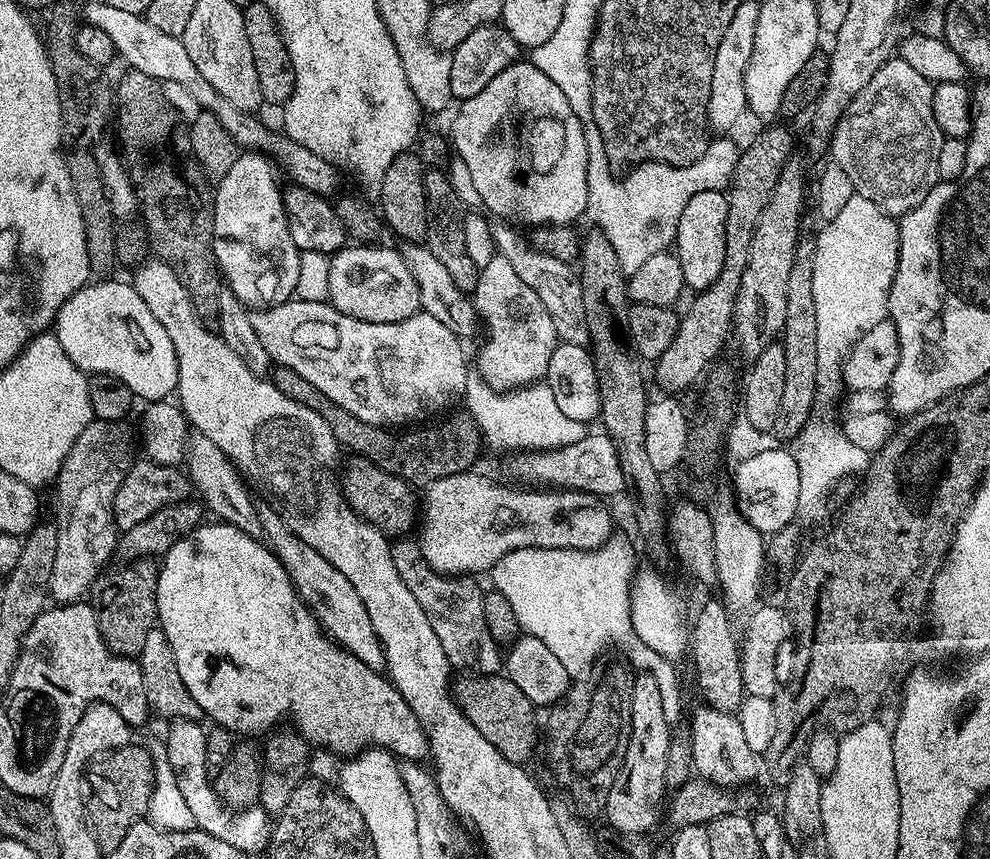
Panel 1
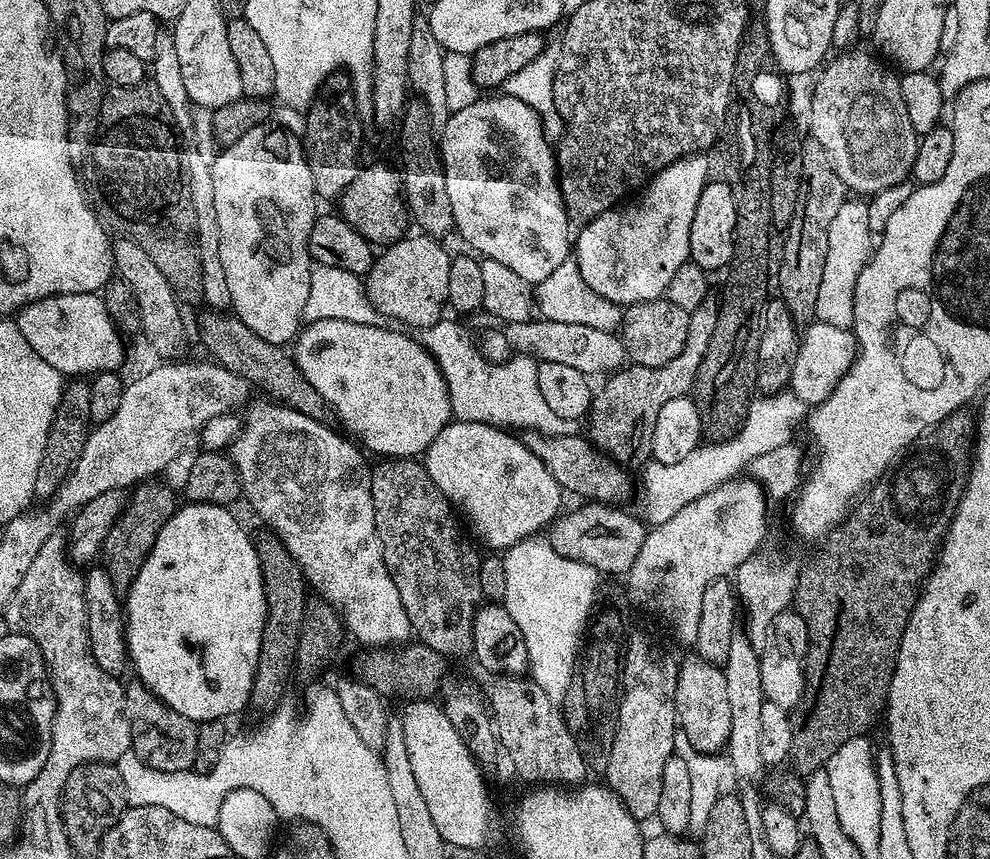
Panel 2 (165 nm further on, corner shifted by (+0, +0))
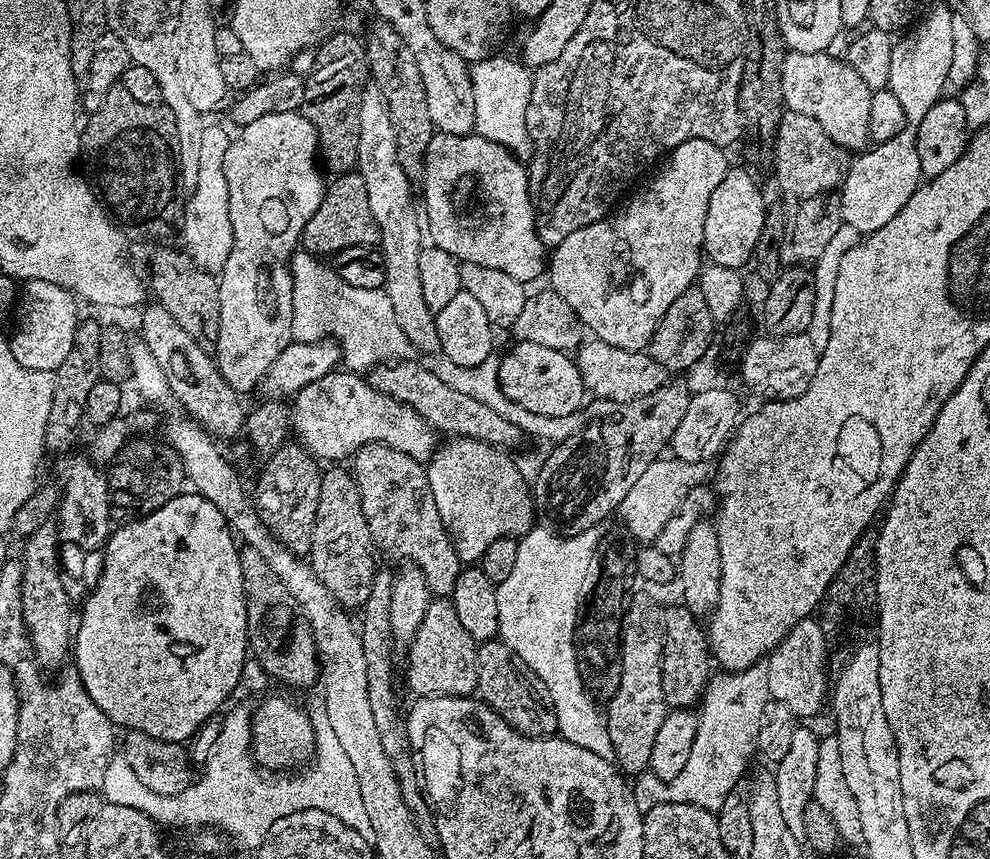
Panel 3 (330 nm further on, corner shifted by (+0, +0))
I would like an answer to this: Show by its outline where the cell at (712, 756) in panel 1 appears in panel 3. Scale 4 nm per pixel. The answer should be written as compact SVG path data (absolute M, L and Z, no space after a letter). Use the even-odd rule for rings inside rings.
M676 602L673 608L665 607L662 694L669 709L684 710L689 706L699 705L713 675L712 668L714 669L714 660L710 655L708 634L701 621L683 603Z

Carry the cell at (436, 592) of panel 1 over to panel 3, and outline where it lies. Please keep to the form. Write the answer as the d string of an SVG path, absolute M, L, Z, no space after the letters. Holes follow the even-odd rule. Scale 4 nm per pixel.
M367 444L356 451L350 468L356 477L358 494L362 498L362 514L366 514L366 526L370 526L373 545L383 555L385 552L396 560L404 560L400 562L411 562L415 568L422 570L433 597L451 597L452 588L458 582L458 574L462 570L462 563L443 526L442 517L438 514L425 465L419 460L410 458L410 454L402 450L394 450L385 444Z

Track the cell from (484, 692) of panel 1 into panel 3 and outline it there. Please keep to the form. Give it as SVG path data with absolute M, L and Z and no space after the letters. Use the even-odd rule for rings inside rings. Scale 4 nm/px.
M241 547L240 565L251 659L260 663L260 668L266 675L273 676L292 688L308 688L312 683L315 685L320 679L320 658L308 621L288 613L297 611L295 598L290 590L286 590L286 586L282 586L278 574L270 570L266 558L262 558L258 550Z

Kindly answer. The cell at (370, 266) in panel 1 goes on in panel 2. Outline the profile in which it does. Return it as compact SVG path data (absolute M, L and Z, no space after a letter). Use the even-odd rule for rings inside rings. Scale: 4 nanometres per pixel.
M423 234L405 235L398 243L385 247L372 261L372 269L363 281L369 302L381 317L397 320L405 329L423 330L434 326L445 315L448 304L452 256L439 239Z

